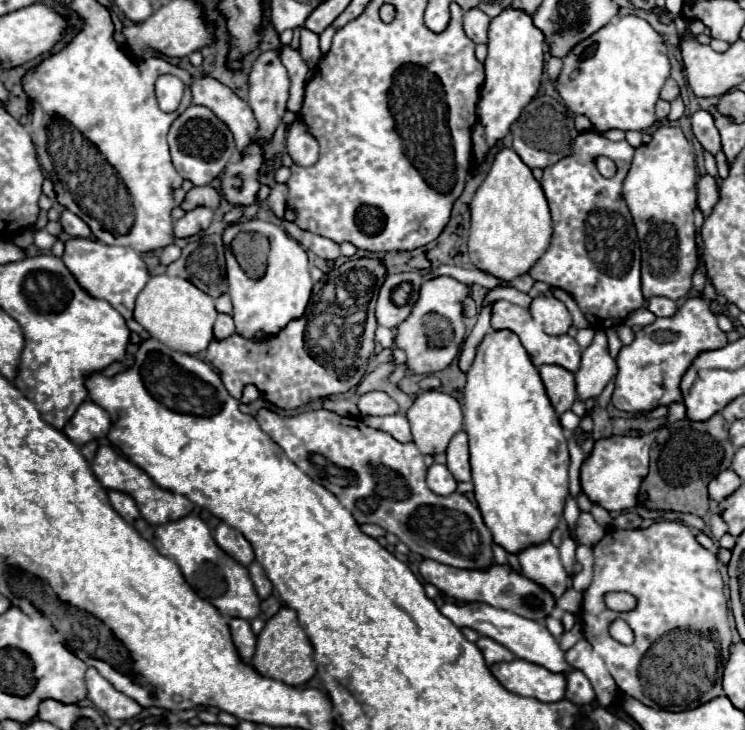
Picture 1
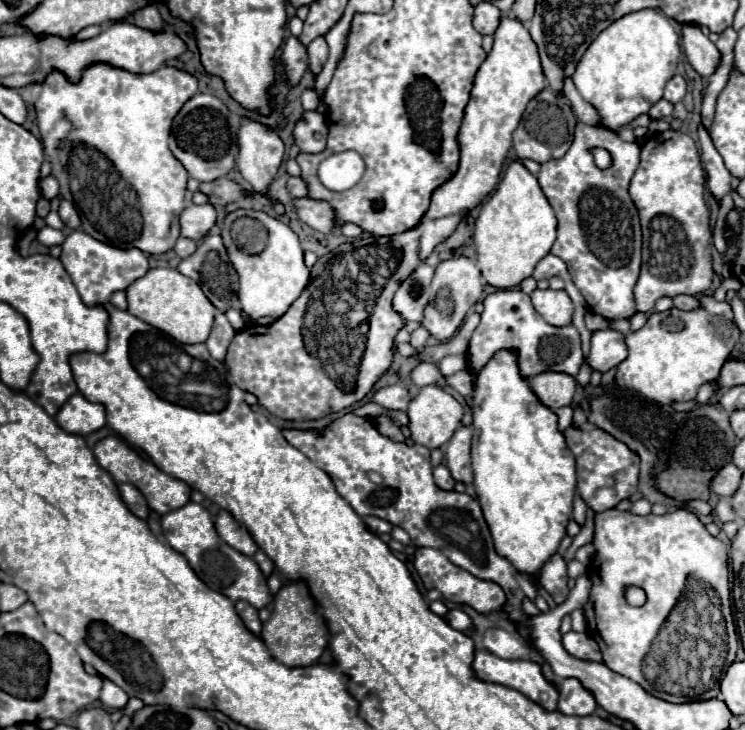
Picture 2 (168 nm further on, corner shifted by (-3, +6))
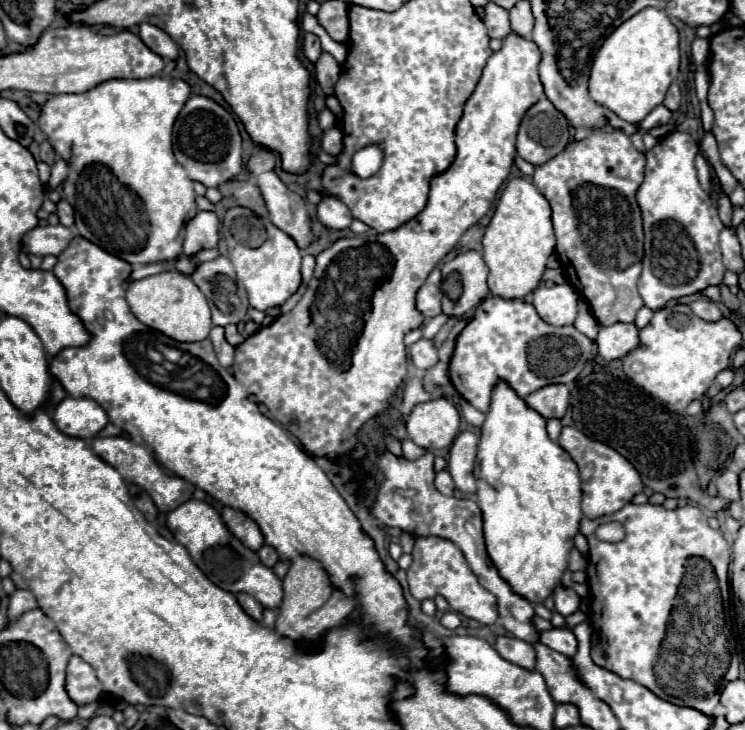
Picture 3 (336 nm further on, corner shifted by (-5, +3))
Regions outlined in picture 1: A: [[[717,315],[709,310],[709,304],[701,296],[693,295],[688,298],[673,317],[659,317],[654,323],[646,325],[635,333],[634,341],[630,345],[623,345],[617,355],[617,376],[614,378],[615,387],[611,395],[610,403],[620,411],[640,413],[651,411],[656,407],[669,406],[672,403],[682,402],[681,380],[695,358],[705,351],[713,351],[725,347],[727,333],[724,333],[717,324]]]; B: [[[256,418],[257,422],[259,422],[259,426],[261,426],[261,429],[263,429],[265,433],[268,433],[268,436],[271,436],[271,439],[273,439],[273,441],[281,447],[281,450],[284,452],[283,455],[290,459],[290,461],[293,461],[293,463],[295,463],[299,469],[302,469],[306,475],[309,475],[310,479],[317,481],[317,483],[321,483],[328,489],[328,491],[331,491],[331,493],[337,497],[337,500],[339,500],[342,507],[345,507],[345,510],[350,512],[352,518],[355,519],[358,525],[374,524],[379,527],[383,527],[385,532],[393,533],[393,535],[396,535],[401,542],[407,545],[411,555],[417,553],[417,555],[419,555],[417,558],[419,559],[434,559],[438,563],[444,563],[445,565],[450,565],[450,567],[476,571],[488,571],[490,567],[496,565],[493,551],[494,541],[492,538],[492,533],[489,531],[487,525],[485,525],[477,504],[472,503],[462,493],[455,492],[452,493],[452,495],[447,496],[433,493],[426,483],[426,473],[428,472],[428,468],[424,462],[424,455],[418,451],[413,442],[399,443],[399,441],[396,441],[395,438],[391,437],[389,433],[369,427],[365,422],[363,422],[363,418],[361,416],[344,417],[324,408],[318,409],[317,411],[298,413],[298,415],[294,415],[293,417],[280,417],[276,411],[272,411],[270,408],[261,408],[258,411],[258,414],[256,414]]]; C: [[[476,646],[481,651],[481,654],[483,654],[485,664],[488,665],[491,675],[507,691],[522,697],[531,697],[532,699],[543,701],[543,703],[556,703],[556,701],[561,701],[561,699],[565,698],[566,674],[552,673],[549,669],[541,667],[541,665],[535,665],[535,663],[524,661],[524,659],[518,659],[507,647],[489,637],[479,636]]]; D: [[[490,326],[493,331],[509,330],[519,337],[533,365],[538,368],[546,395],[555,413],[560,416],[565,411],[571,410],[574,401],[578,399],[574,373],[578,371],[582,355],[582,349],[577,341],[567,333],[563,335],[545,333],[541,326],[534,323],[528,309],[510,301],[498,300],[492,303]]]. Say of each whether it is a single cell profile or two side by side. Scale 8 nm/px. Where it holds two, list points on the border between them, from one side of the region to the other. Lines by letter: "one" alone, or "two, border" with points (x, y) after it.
A: one
B: one
C: two, border (515, 658), (509, 661), (495, 662), (488, 666)
D: two, border (538, 368), (544, 364), (556, 364), (573, 374)

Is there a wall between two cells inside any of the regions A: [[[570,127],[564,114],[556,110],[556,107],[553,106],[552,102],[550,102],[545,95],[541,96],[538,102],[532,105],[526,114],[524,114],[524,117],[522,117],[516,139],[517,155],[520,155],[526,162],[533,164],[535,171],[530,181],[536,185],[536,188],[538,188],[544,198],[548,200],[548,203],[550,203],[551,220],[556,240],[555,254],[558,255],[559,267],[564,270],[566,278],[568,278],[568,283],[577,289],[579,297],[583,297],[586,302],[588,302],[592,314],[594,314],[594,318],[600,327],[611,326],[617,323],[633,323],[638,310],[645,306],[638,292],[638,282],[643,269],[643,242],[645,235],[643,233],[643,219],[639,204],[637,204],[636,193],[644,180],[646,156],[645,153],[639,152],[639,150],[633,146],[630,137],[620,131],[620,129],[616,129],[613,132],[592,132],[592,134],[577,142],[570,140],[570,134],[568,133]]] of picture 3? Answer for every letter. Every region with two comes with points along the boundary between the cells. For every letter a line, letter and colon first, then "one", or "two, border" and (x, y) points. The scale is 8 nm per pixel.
A: two, border (570, 140), (564, 149), (544, 163), (534, 166)

